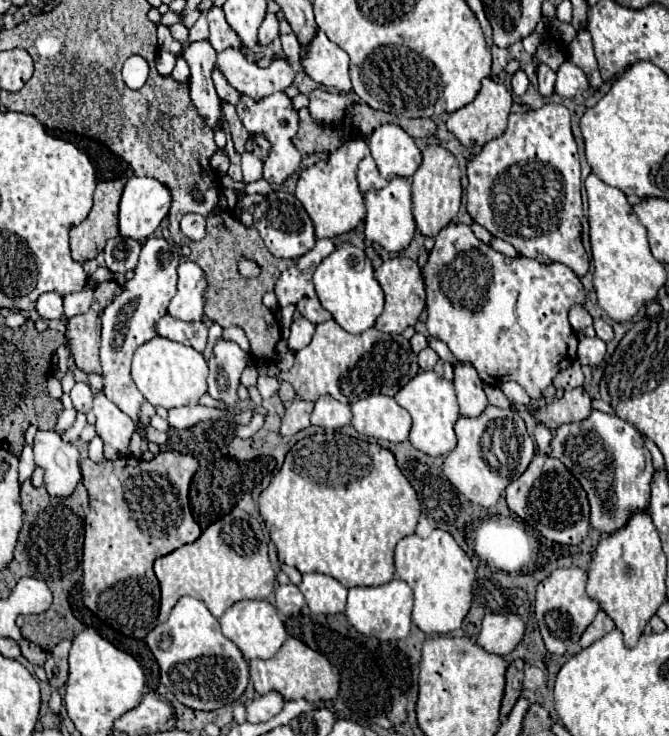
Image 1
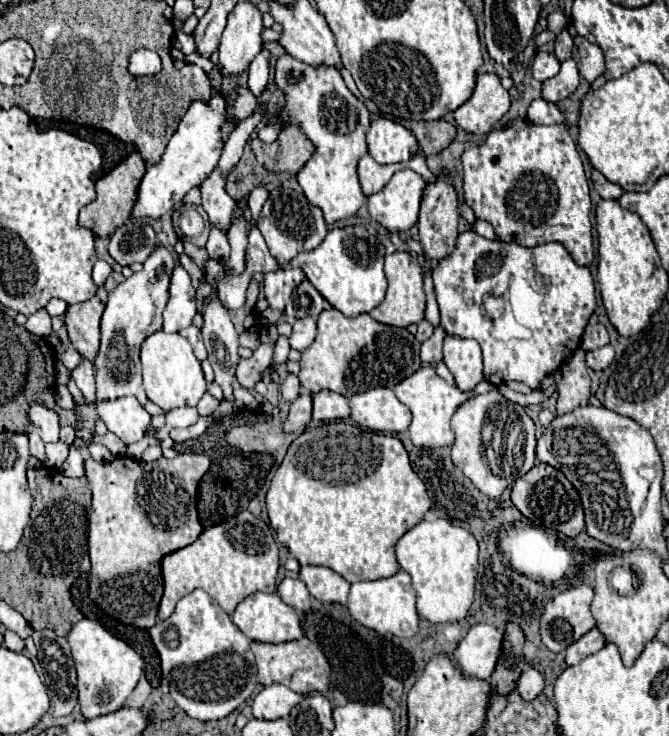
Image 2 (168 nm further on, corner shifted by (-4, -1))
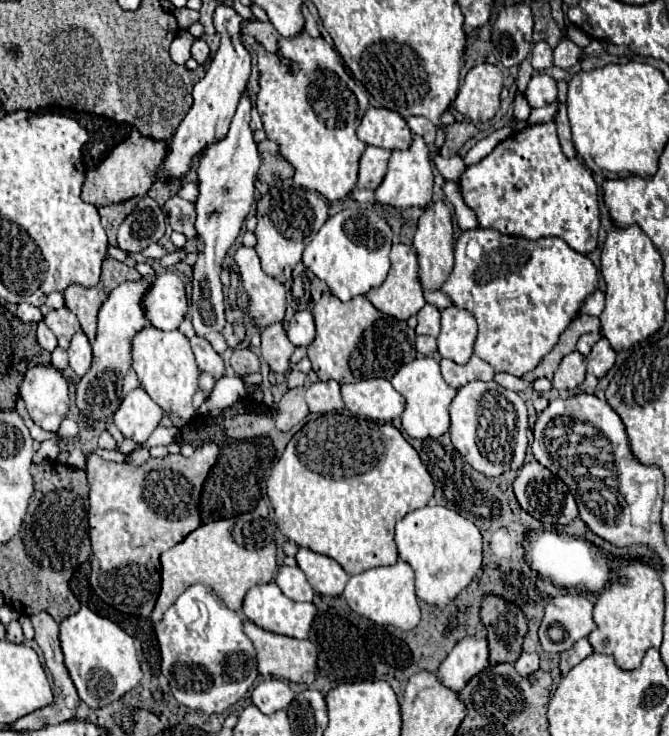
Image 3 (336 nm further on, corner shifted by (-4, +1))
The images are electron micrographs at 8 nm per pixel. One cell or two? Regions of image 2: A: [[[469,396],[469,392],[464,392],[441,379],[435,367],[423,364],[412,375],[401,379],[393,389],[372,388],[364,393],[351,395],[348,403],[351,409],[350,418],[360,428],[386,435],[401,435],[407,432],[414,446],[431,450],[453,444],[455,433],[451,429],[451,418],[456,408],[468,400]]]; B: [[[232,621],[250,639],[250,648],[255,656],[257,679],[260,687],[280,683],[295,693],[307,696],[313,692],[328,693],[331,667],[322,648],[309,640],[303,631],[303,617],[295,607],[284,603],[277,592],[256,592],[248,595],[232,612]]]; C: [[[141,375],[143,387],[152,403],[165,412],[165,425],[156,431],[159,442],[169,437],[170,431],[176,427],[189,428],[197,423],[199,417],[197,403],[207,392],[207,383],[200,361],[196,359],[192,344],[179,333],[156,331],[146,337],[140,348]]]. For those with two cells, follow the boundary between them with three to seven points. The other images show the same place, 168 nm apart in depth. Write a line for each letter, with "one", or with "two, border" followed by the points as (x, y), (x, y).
A: two, border (393, 389), (393, 393), (411, 413), (411, 421), (408, 424), (407, 431)
B: two, border (304, 636), (284, 642), (251, 640)
C: two, border (195, 407), (185, 405), (165, 412)

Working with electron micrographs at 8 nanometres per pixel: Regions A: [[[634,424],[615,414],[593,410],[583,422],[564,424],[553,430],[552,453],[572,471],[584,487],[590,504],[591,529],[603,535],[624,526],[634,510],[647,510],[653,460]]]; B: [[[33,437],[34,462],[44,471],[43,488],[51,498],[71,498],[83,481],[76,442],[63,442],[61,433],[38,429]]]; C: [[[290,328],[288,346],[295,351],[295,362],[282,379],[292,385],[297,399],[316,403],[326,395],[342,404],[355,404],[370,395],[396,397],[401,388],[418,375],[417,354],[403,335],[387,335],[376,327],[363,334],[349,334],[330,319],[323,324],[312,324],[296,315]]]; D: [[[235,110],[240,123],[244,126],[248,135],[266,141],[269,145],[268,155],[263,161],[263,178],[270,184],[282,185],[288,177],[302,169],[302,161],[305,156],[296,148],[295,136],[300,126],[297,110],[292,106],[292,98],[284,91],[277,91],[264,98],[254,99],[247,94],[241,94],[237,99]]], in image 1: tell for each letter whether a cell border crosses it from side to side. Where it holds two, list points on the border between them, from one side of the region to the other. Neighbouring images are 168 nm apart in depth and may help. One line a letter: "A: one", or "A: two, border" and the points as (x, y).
A: one
B: one
C: two, border (315, 325), (310, 341), (295, 351)
D: one

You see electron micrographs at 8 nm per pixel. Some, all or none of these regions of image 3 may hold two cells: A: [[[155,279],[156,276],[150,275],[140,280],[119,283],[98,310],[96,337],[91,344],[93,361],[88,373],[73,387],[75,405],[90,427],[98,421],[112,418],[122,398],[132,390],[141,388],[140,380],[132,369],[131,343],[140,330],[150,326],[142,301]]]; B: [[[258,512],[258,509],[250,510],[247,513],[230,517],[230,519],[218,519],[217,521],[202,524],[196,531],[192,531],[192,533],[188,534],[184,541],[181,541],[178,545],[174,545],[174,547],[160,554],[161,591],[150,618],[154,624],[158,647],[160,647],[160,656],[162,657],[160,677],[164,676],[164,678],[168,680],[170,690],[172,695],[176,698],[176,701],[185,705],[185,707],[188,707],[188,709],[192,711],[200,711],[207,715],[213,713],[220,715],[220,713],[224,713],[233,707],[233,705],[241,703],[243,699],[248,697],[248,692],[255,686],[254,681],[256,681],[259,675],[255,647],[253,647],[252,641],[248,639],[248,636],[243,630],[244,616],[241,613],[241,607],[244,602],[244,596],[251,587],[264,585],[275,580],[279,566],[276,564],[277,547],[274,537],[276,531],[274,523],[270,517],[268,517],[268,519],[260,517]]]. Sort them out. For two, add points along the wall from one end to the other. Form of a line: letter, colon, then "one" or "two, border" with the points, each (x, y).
A: one
B: two, border (240, 613), (229, 608), (205, 584), (194, 583), (169, 606), (161, 618), (154, 624)

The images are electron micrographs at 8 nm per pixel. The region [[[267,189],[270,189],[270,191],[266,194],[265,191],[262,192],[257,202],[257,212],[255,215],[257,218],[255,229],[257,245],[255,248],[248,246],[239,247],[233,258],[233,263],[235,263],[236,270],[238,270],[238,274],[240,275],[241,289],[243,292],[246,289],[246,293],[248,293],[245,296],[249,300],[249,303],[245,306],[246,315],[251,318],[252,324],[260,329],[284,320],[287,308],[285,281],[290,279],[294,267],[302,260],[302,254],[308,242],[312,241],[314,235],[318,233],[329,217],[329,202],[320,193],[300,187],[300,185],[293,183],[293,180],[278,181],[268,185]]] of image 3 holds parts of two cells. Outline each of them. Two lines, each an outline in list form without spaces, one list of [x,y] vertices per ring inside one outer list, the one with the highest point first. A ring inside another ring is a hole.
[[[281,180],[271,185],[268,193],[261,193],[257,202],[257,226],[255,251],[260,257],[261,269],[275,280],[285,282],[300,261],[308,242],[322,228],[329,217],[329,202],[314,190],[300,187],[293,180]]]
[[[239,247],[233,259],[240,275],[241,289],[248,293],[245,297],[249,303],[245,310],[252,324],[261,329],[282,322],[287,308],[285,282],[273,279],[261,269],[255,248]]]

